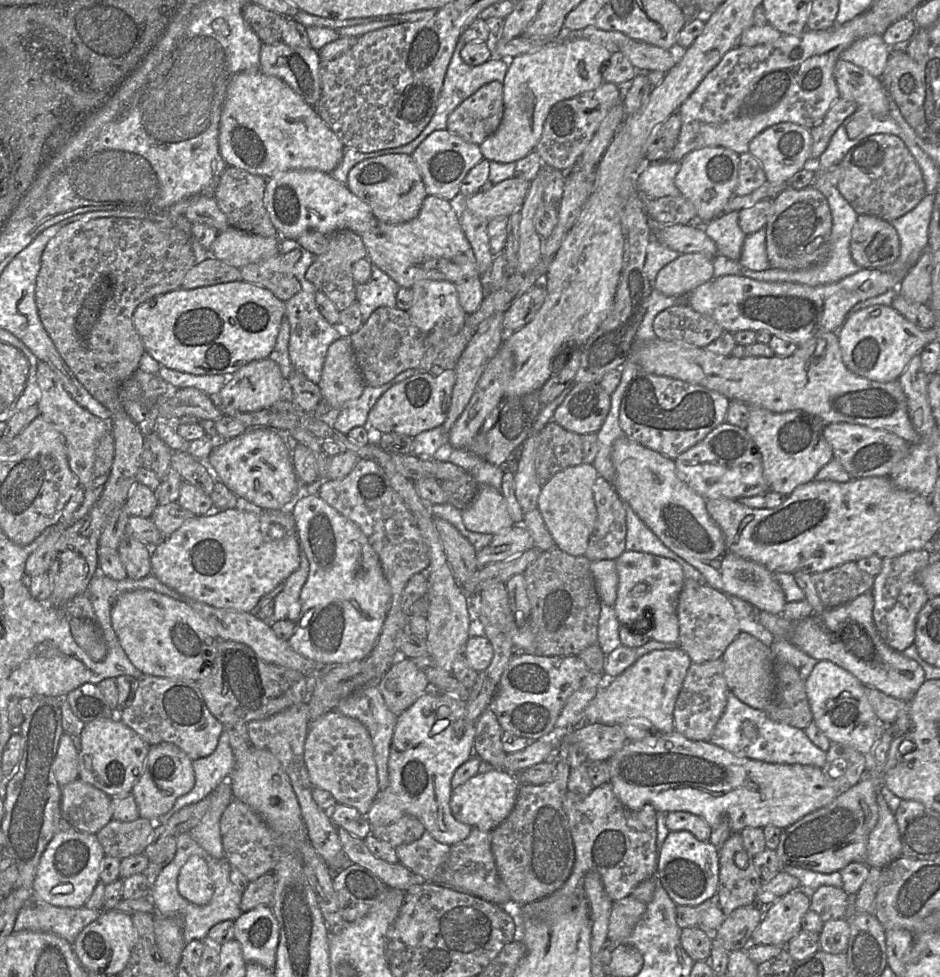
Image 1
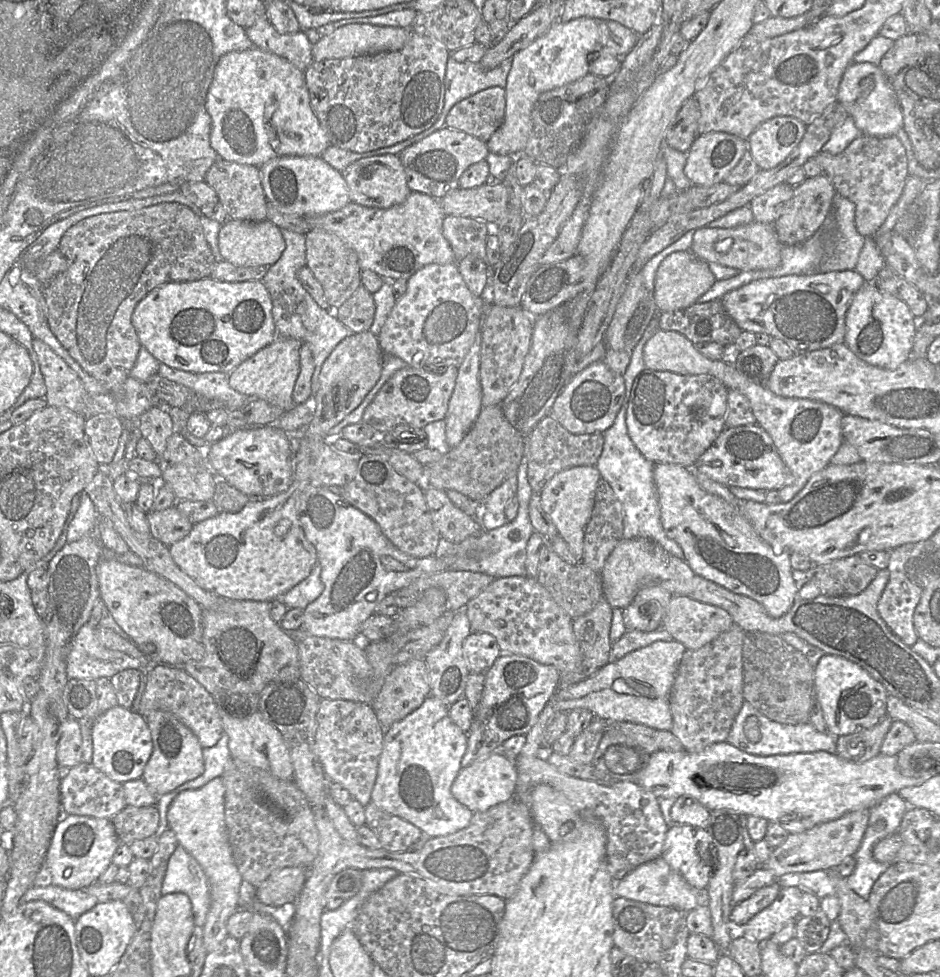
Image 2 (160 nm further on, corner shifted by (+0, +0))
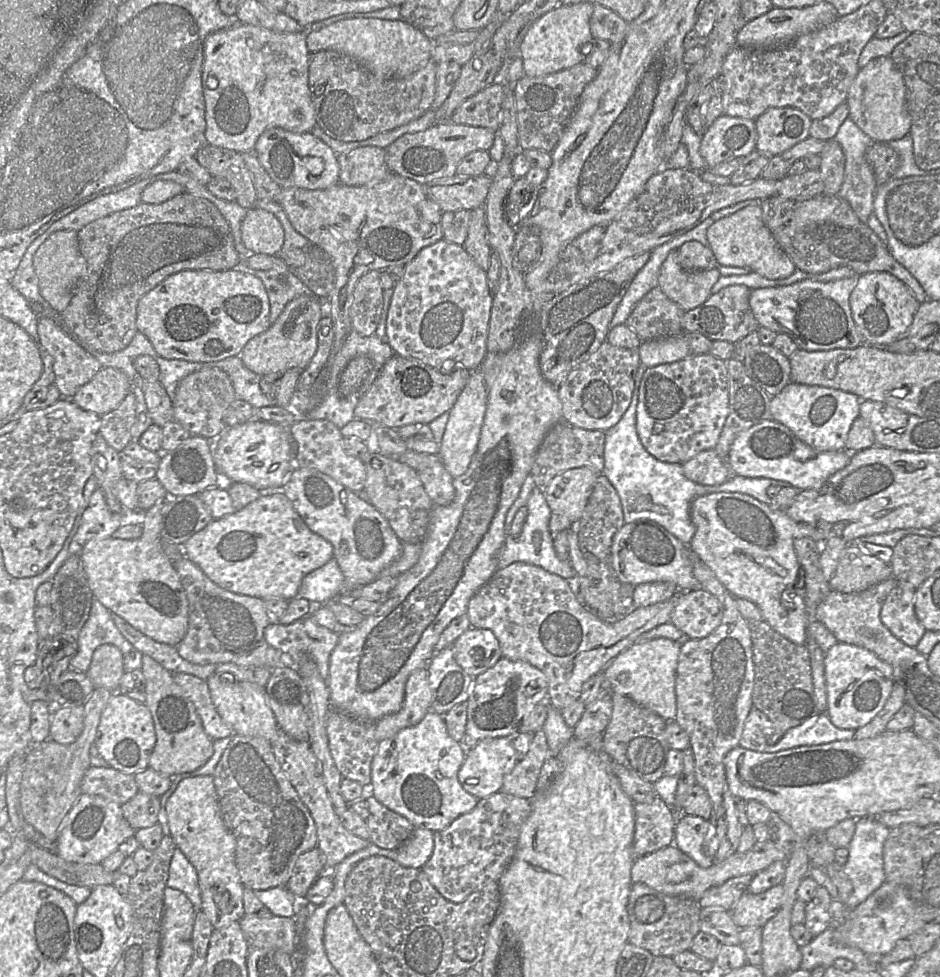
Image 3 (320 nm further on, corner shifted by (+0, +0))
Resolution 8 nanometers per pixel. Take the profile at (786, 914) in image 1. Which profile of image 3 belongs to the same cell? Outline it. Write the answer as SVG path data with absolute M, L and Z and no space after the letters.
M782 884L759 894L746 891L732 908L731 917L740 929L763 927L780 910L783 895Z

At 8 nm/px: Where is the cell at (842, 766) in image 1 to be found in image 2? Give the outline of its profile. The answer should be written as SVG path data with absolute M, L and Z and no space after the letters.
M884 716L878 723L858 729L836 739L836 754L848 761L863 763L880 754L882 742L889 731L892 719Z

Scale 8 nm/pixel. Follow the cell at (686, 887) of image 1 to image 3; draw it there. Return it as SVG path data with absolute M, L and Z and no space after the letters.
M681 815L675 825L673 844L702 868L713 865L714 857L704 852L704 842L712 834L709 820L699 816Z

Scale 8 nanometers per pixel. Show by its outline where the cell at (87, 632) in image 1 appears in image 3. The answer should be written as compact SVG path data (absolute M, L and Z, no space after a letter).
M148 655L142 656L141 671L146 681L146 706L151 712L156 744L150 756L149 766L153 770L172 777L193 772L205 765L212 757L213 740L206 734L194 704L166 670Z

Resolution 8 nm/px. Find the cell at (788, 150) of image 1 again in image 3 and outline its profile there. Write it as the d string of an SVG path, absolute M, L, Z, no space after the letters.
M774 107L762 113L755 124L755 150L767 157L773 157L806 139L812 120L798 109Z

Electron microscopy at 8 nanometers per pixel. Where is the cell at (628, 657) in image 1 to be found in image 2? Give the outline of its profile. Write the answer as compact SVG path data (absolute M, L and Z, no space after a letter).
M663 627L652 632L627 630L627 632L612 644L610 662L617 661L632 651L646 647L656 641L673 641L672 635Z

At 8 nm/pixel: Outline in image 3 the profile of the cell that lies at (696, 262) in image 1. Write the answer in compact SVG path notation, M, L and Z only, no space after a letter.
M671 251L660 268L658 287L683 311L690 311L708 299L719 277L717 269L684 270L677 261L677 251Z

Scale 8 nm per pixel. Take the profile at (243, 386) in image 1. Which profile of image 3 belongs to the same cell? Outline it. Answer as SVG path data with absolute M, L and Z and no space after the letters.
M312 294L297 296L265 332L256 335L244 346L239 355L244 366L261 377L291 368L305 369L316 352L317 328L324 315L327 315L325 300Z

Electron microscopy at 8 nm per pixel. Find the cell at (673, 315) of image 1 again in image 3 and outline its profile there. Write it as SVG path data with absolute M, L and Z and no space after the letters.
M732 285L710 295L702 305L683 314L681 319L682 332L697 332L711 341L737 343L759 328L759 323L749 305L750 293L751 289L744 285Z

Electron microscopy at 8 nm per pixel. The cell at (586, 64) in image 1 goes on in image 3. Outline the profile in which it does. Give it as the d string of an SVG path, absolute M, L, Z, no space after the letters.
M588 2L571 5L559 3L555 8L538 18L528 29L519 47L524 75L539 77L584 62L581 47L592 42L593 39L589 25L593 9L593 4Z

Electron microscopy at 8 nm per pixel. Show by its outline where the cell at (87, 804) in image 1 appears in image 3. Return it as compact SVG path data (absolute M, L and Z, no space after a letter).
M91 766L81 782L82 794L97 795L123 805L138 792L134 775L111 767Z

